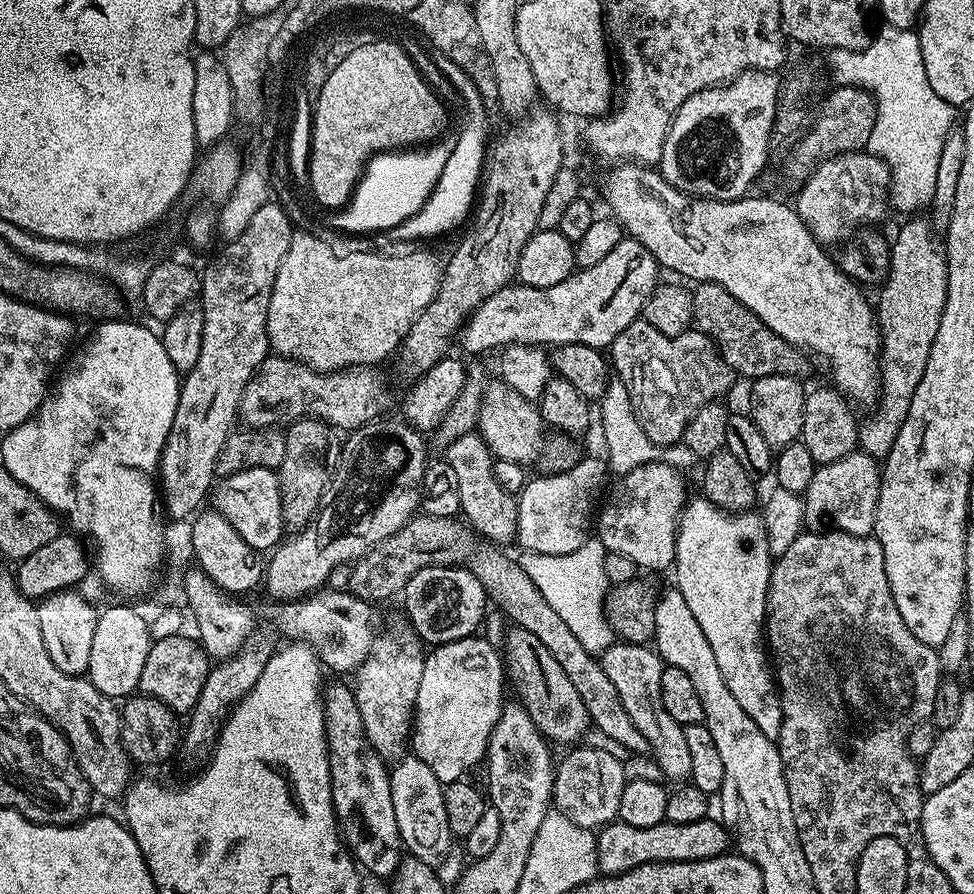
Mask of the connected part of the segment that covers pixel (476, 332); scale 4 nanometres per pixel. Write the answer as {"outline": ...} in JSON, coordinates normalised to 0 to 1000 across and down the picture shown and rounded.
{"outline":[[[639,266],[618,293],[605,300],[588,303],[573,320],[549,322],[533,315],[520,319],[511,329],[503,329],[491,347],[480,353],[480,359],[470,372],[470,381],[480,394],[501,394],[504,389],[516,390],[523,385],[549,385],[551,387],[570,387],[572,385],[597,385],[617,391],[623,390],[652,358],[658,357],[667,329],[676,320],[674,313],[676,296],[674,290],[659,275],[659,271],[648,266]]]}

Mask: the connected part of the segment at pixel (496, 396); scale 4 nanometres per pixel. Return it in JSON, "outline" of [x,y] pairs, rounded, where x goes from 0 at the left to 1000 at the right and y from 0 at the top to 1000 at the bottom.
{"outline":[[[516,427],[502,428],[497,435],[497,449],[493,455],[491,482],[506,511],[520,517],[532,517],[539,521],[549,520],[554,500],[561,487],[561,473],[554,457],[547,449],[536,445]]]}

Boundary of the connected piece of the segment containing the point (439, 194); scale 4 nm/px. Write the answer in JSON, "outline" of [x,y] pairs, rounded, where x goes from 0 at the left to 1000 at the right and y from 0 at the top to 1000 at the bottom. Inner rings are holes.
{"outline":[[[485,138],[489,139],[480,139],[471,144],[472,150],[468,164],[462,178],[458,180],[445,215],[438,221],[437,227],[432,230],[432,235],[402,257],[402,263],[409,270],[425,271],[431,266],[446,266],[464,258],[473,249],[474,253],[479,247],[495,204],[501,166],[497,145],[491,140],[493,138]]]}

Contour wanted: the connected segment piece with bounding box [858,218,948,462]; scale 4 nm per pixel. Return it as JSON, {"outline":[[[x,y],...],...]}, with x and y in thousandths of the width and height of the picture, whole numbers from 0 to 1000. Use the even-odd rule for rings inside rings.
{"outline":[[[932,244],[914,273],[912,311],[903,327],[903,341],[898,341],[899,364],[903,366],[903,441],[897,455],[883,474],[882,504],[907,516],[918,503],[918,490],[930,472],[934,450],[951,405],[955,387],[967,360],[967,347],[973,328],[973,283],[966,261],[956,245]]]}

